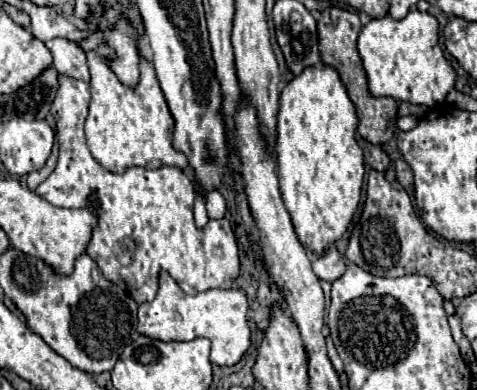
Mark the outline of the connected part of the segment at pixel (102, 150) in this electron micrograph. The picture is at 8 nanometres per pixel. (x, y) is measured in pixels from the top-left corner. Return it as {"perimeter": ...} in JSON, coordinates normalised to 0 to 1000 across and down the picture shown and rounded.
{"perimeter":[[[210,115],[201,131],[184,131],[189,167],[189,274],[176,315],[180,367],[193,403],[235,444],[260,444],[273,428],[331,433],[344,423],[394,433],[394,403],[361,377],[361,336],[365,300],[352,279],[348,249],[331,218],[323,172],[298,146],[294,156],[294,213],[289,223],[264,223],[247,208],[247,197],[231,182],[226,167],[210,156],[210,146],[239,146],[239,131],[226,115]]]}

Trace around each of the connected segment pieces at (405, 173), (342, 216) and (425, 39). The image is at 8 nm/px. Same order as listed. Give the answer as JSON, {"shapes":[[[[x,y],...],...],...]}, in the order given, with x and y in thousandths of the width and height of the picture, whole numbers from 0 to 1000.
{"shapes":[[[[834,408],[826,423],[830,423],[830,454],[834,454],[834,464],[847,474],[851,490],[860,490],[864,469],[868,469],[868,449],[864,449],[860,423],[847,408]]],[[[654,167],[637,177],[625,197],[604,208],[604,218],[587,238],[587,285],[583,285],[583,372],[579,372],[579,413],[583,413],[583,459],[591,510],[612,556],[621,603],[629,623],[646,628],[658,654],[679,649],[688,628],[709,618],[730,572],[742,556],[742,541],[755,521],[759,459],[763,459],[763,408],[759,382],[746,367],[751,295],[742,264],[734,259],[713,192],[692,167]]],[[[864,23],[847,49],[780,49],[751,90],[751,131],[771,192],[771,223],[784,249],[826,249],[910,274],[952,228],[956,182],[918,110],[918,54],[901,33]]]]}

